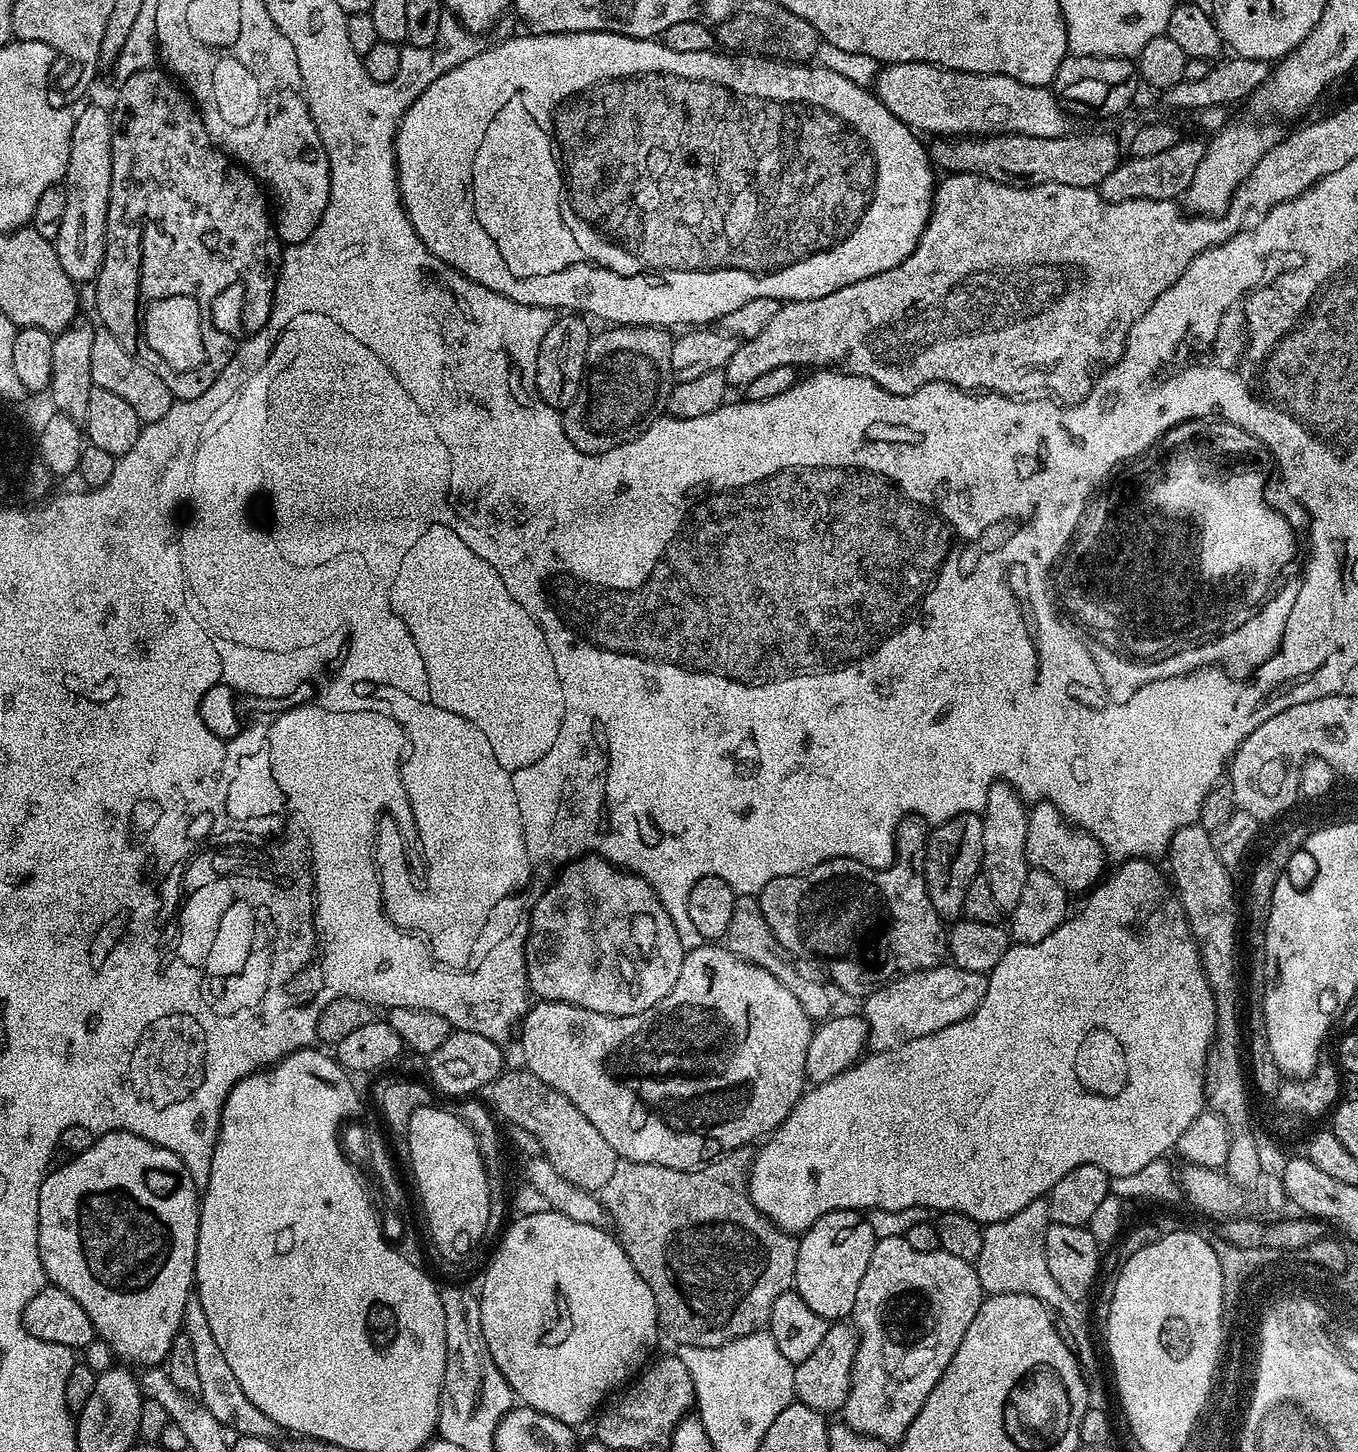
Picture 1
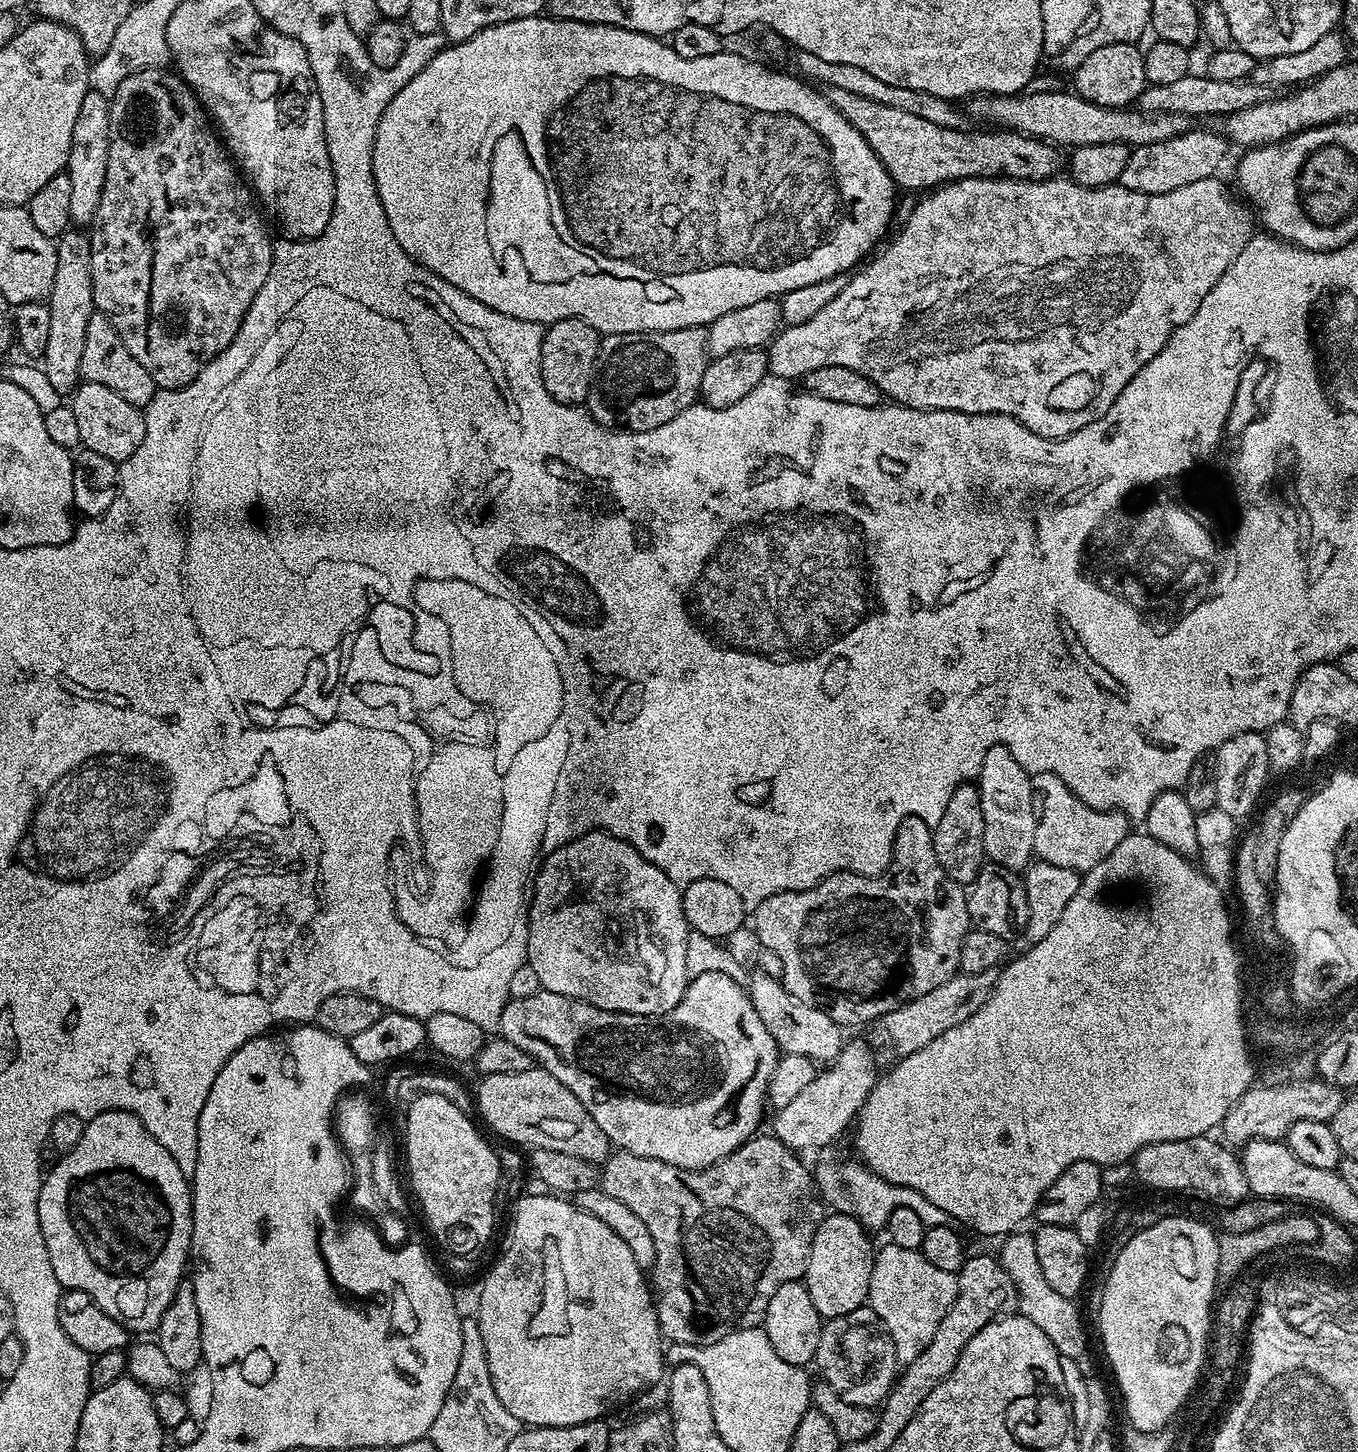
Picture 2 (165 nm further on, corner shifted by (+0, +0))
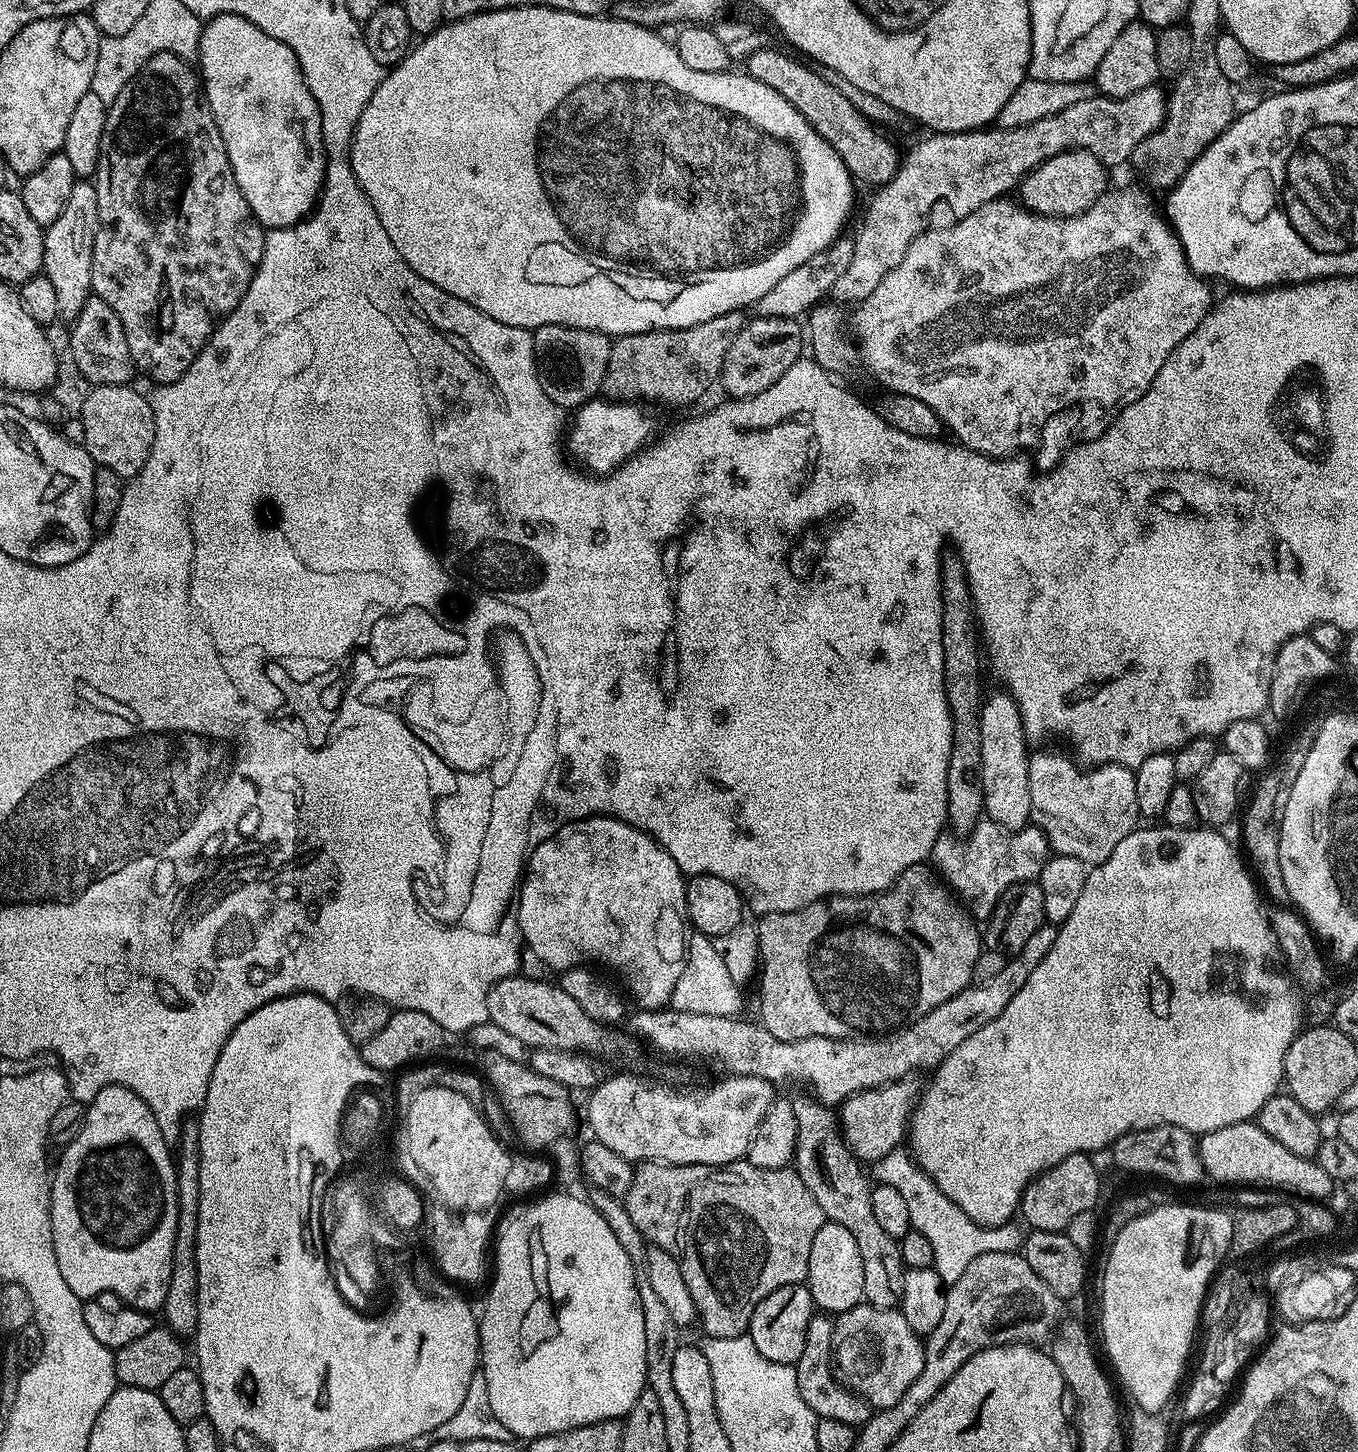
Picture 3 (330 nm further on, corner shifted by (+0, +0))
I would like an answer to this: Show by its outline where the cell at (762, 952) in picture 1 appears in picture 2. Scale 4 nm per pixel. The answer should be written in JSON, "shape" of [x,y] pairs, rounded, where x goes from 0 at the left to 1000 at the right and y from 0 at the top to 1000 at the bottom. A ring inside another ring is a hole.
{"shape":[[[557,669],[549,677],[549,683],[555,696],[558,696],[558,700],[561,701],[564,709],[567,709],[575,725],[592,727],[600,731],[612,731],[622,722],[623,714],[620,706],[614,704],[614,701],[611,701],[604,694],[588,691],[577,681],[572,673],[571,675],[566,669]]]}

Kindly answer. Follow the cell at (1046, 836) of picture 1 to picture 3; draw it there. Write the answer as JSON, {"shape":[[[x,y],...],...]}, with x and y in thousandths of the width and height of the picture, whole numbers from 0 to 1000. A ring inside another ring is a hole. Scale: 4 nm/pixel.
{"shape":[[[763,517],[758,520],[760,565],[770,574],[777,589],[794,591],[797,595],[806,596],[814,594],[820,588],[820,583],[840,567],[837,533],[825,526],[796,528],[786,521]]]}

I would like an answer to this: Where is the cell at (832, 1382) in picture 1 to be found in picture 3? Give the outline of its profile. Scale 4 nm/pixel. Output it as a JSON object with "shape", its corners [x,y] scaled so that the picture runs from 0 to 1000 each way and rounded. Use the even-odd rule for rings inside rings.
{"shape":[[[634,897],[618,904],[613,913],[614,944],[622,955],[647,971],[658,968],[679,945],[680,926],[660,901],[643,901]]]}

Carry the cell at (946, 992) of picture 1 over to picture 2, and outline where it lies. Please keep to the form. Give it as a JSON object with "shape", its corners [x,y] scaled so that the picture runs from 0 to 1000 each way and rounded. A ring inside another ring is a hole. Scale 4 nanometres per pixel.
{"shape":[[[622,718],[622,722],[612,731],[610,736],[613,736],[610,738],[601,740],[595,748],[591,749],[579,762],[571,767],[570,782],[580,791],[609,791],[610,787],[617,784],[624,778],[624,773],[627,771],[628,773],[633,769],[633,764],[647,743],[645,730],[636,719]]]}

